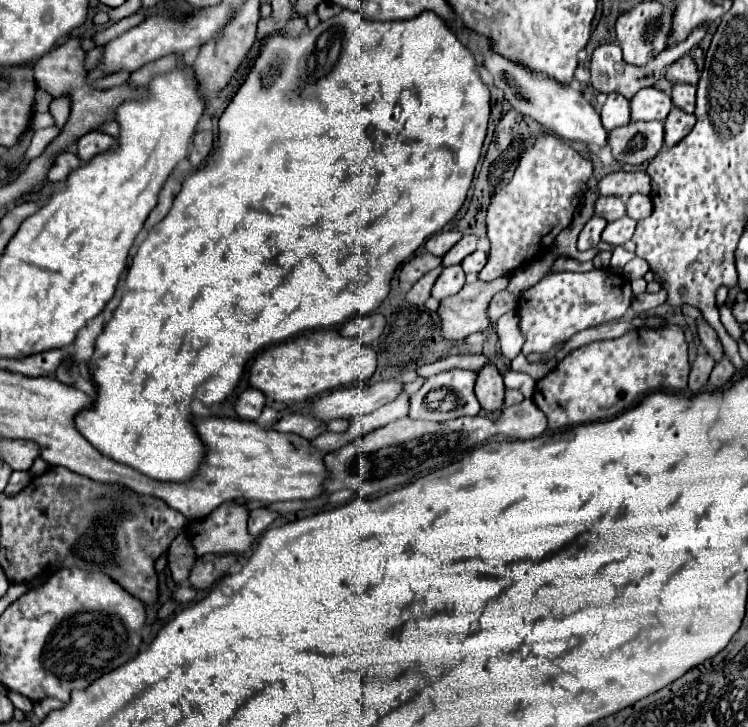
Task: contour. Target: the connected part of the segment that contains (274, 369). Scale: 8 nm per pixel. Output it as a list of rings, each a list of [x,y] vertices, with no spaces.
[[[312,330],[292,340],[274,344],[256,354],[249,367],[250,386],[240,394],[234,408],[240,418],[256,420],[262,414],[266,396],[276,402],[308,402],[324,392],[368,380],[376,370],[376,352],[356,338],[340,336],[336,330]]]

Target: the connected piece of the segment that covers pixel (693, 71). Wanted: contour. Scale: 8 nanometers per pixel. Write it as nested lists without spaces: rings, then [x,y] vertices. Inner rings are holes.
[[[682,56],[680,60],[676,60],[668,70],[666,70],[666,78],[674,84],[698,84],[700,72],[696,68],[696,62],[690,56]]]

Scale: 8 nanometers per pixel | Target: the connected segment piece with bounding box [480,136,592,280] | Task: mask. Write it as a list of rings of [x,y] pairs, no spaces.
[[[538,136],[534,146],[524,150],[510,184],[492,198],[486,216],[488,240],[492,246],[480,280],[494,280],[510,274],[550,248],[558,232],[570,226],[590,176],[592,162],[582,158],[568,142],[556,136]]]

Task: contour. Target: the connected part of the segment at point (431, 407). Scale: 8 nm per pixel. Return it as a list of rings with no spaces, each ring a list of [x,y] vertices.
[[[452,368],[442,374],[430,376],[426,380],[426,384],[410,400],[410,418],[444,422],[444,420],[452,420],[452,418],[460,418],[460,416],[476,416],[480,412],[480,404],[474,396],[476,376],[478,376],[478,372],[460,370],[460,368]]]

